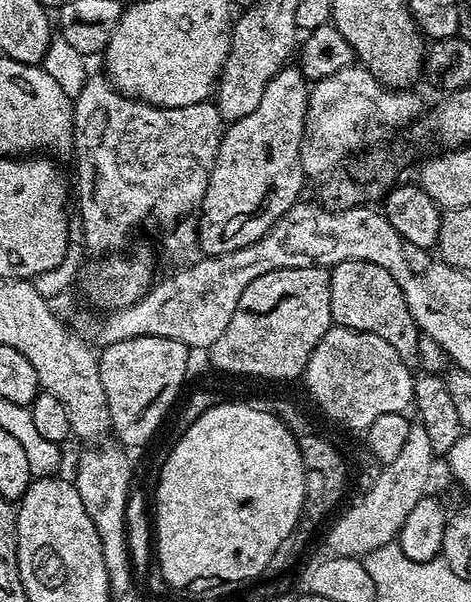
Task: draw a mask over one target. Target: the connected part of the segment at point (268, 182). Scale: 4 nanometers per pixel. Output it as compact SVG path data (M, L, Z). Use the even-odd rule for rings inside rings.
M288 64L265 87L261 103L241 119L226 126L223 138L219 141L219 150L213 171L209 175L209 187L203 196L203 204L197 210L197 245L208 257L225 255L229 251L241 251L249 243L257 243L300 200L305 182L301 167L301 139L305 131L307 118L307 94L309 82L298 64Z

